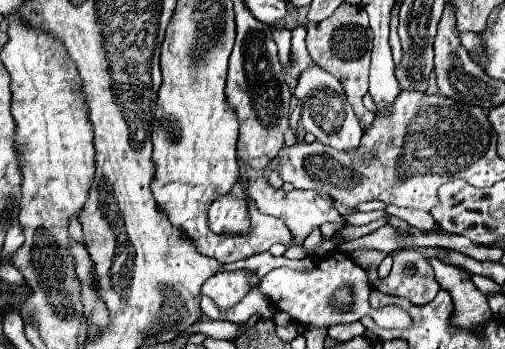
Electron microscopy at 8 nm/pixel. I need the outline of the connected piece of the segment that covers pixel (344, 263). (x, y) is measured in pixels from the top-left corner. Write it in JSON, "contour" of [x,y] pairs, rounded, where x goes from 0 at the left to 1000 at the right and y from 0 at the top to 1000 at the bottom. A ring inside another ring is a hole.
{"contour":[[[657,725],[646,742],[634,742],[634,754],[614,777],[614,782],[598,782],[598,777],[582,777],[570,765],[554,765],[535,777],[527,794],[515,799],[515,828],[523,845],[531,845],[539,857],[539,868],[547,874],[547,885],[566,891],[582,920],[606,926],[606,931],[630,931],[630,937],[653,937],[661,926],[697,926],[697,920],[713,920],[717,908],[731,903],[741,914],[741,926],[756,943],[812,943],[820,937],[820,920],[812,908],[808,891],[800,891],[788,874],[764,874],[756,885],[741,885],[731,865],[733,828],[737,811],[729,799],[729,782],[705,759],[689,731],[681,725]],[[693,817],[697,822],[697,868],[681,885],[661,880],[657,851],[665,840],[665,828]]]}

